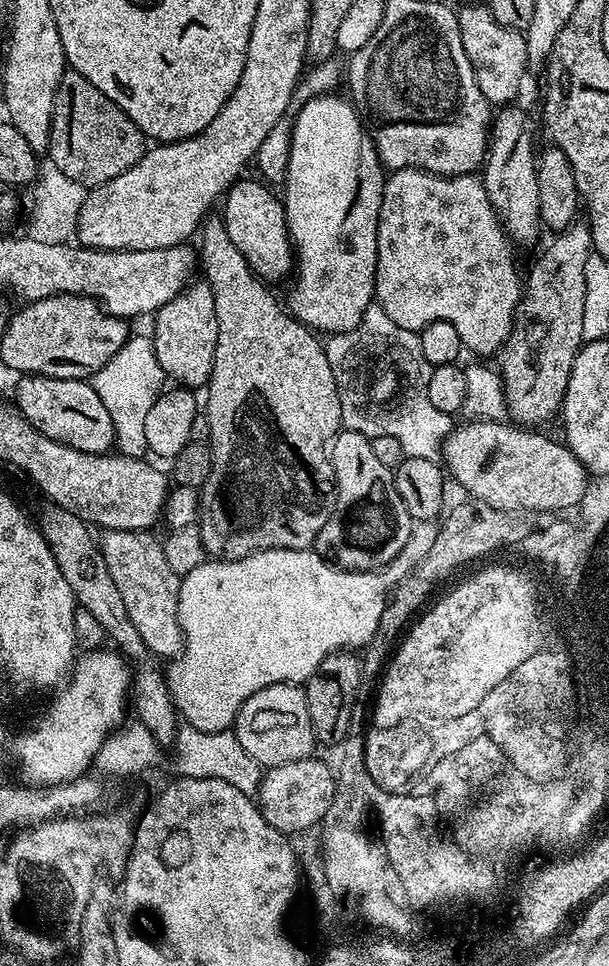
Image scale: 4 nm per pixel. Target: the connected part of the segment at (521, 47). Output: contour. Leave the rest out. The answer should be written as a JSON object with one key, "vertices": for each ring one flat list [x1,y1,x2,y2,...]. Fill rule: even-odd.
{"vertices":[[487,3,468,4,464,9,459,9,456,21,458,34,462,34,462,50,466,50,466,58,470,58,478,90,482,90,489,105,511,105,524,84,524,72,529,71,524,32,502,26]]}

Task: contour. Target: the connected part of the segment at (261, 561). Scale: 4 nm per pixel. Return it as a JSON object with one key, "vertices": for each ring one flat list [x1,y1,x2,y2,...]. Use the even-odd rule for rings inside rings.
{"vertices":[[264,548,261,552,242,557,241,560,205,559,204,563,194,566,194,570,190,570,190,574,186,574,180,581,178,618,180,619,180,628,184,631,184,650,169,663,172,665,169,666,168,670,166,669,168,688,175,700,177,713,193,728,200,731,217,733,231,729,243,703,256,691,276,683,303,685,305,681,313,679,319,670,319,664,328,655,347,648,352,650,363,649,378,630,378,622,382,618,385,603,384,580,380,577,380,574,375,571,354,572,341,570,335,563,329,562,316,550]]}

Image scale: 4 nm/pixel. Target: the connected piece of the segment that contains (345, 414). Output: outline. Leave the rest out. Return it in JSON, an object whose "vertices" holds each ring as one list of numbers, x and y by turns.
{"vertices":[[374,302,356,327,331,335,324,345,338,387,341,425,368,439,389,435,402,444,405,457,437,461,454,420,449,413,431,405,427,387,434,366,426,361,419,333,398,326]]}

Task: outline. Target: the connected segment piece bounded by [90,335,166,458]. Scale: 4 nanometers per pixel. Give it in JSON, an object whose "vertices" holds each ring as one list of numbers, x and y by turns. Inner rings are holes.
{"vertices":[[133,335,120,347,118,354,114,354,110,362,106,362,106,366,96,371,90,382,98,398,102,398,106,414,110,414,110,422,116,431,115,447,126,456,147,457,149,450,146,442,146,414,150,414,150,406,154,406,156,397,166,384,166,377,158,366,151,339,147,335]]}

